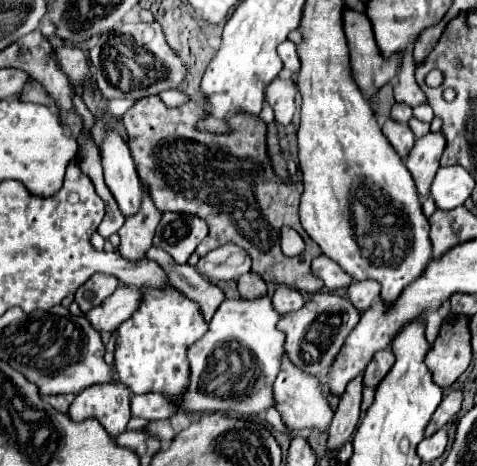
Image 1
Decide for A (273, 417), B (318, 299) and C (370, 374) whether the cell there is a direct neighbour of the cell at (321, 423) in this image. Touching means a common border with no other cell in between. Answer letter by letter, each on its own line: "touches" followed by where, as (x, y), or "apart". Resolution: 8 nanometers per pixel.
A: touches (282, 418)
B: touches (301, 368)
C: apart

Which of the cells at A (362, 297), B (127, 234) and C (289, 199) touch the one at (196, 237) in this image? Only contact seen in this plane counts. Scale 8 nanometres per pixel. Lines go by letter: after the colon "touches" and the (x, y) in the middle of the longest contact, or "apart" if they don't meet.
A: apart
B: touches (155, 228)
C: touches (193, 215)

